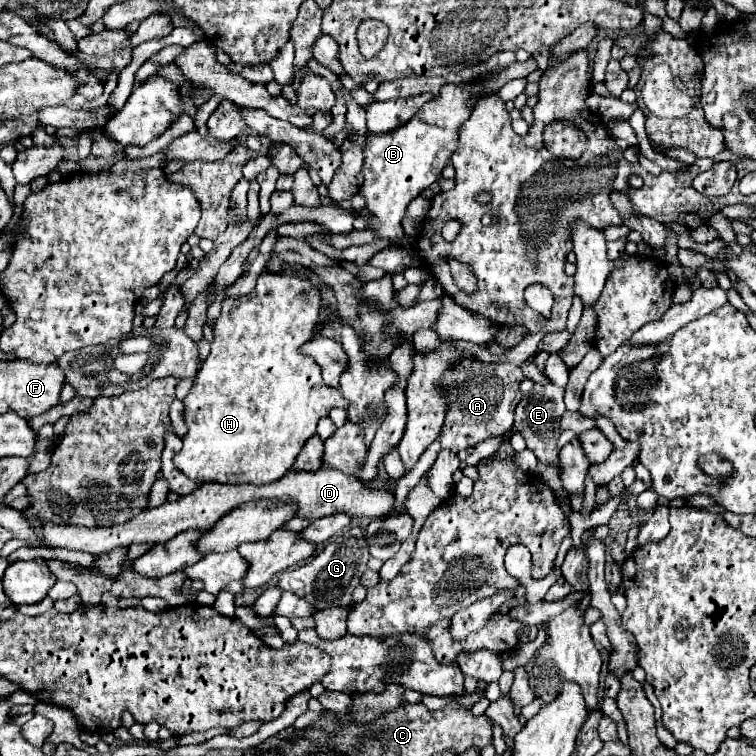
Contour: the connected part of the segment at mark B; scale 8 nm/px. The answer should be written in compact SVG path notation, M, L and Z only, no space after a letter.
M528 58L526 62L514 62L506 68L494 68L492 72L478 74L474 78L474 84L444 84L440 88L440 94L434 96L430 102L426 102L416 116L412 116L404 126L382 132L382 134L366 134L366 146L364 146L364 166L362 176L364 182L360 186L360 194L366 200L366 208L372 212L374 220L370 224L370 230L376 230L380 238L392 238L396 244L402 242L404 230L402 230L402 218L406 212L406 206L428 186L432 186L438 178L444 166L448 164L450 156L458 148L458 132L460 126L470 118L470 112L474 104L490 94L496 94L506 82L514 78L526 78L530 72L534 72L536 60Z

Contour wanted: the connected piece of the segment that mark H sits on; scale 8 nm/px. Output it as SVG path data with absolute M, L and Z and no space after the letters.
M264 272L258 278L258 286L256 286L256 296L244 296L244 298L226 298L222 302L222 314L216 320L214 326L214 342L212 342L212 352L206 358L206 362L202 364L202 368L198 370L198 376L194 378L194 384L188 392L188 396L184 398L184 418L186 418L186 426L188 426L188 434L182 438L184 446L182 450L174 456L174 464L192 480L206 480L206 482L220 482L220 484L270 484L274 480L280 480L294 464L296 456L300 454L302 446L306 444L308 438L312 438L316 434L316 424L320 418L328 416L330 410L336 408L348 408L348 400L340 394L340 390L334 390L330 386L326 386L322 382L320 376L320 366L310 358L300 354L300 346L304 346L306 342L310 342L314 338L314 328L322 322L320 318L320 310L322 310L322 298L320 298L320 290L314 286L310 288L308 282L298 280L294 274L270 274Z

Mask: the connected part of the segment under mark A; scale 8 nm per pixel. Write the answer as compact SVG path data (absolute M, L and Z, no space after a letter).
M462 360L446 372L444 382L450 386L446 400L450 400L450 408L440 432L442 448L456 454L476 446L482 440L502 436L514 424L514 408L522 400L522 380L522 368L516 364L486 364L480 360Z

